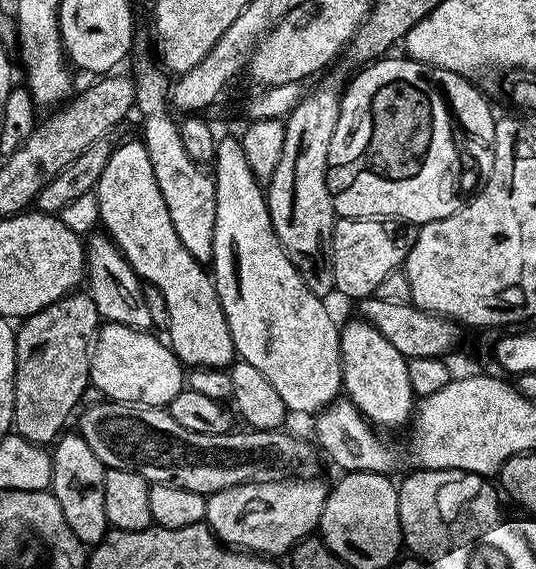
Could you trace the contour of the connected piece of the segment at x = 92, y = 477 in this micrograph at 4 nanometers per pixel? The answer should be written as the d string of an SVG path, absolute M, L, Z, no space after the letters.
M78 434L61 435L51 449L52 454L52 487L51 495L55 496L58 506L62 506L62 514L66 518L66 526L76 535L84 546L95 546L108 535L110 525L106 518L106 502L104 501L103 462L90 450L90 446Z

